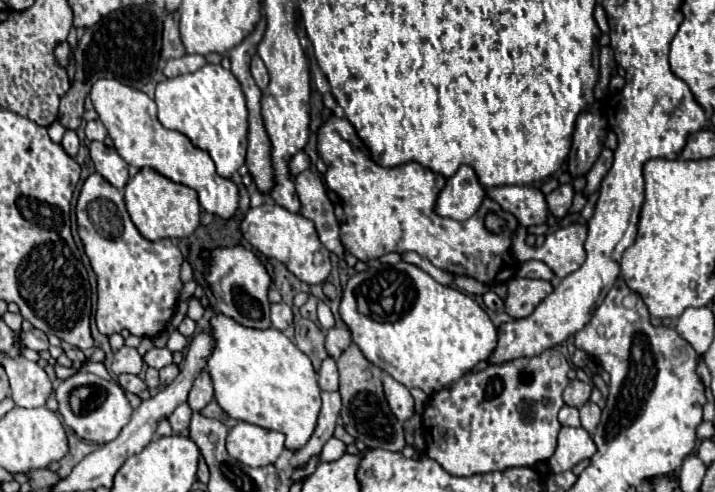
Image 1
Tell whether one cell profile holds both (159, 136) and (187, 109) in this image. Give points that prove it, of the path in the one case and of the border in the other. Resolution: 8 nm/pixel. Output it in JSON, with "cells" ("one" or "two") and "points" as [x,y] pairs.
{"cells":"two","points":[[154,99],[157,106],[157,117],[162,126],[170,130],[177,130],[184,134],[184,136],[187,136],[194,148],[207,152],[213,161]]}

